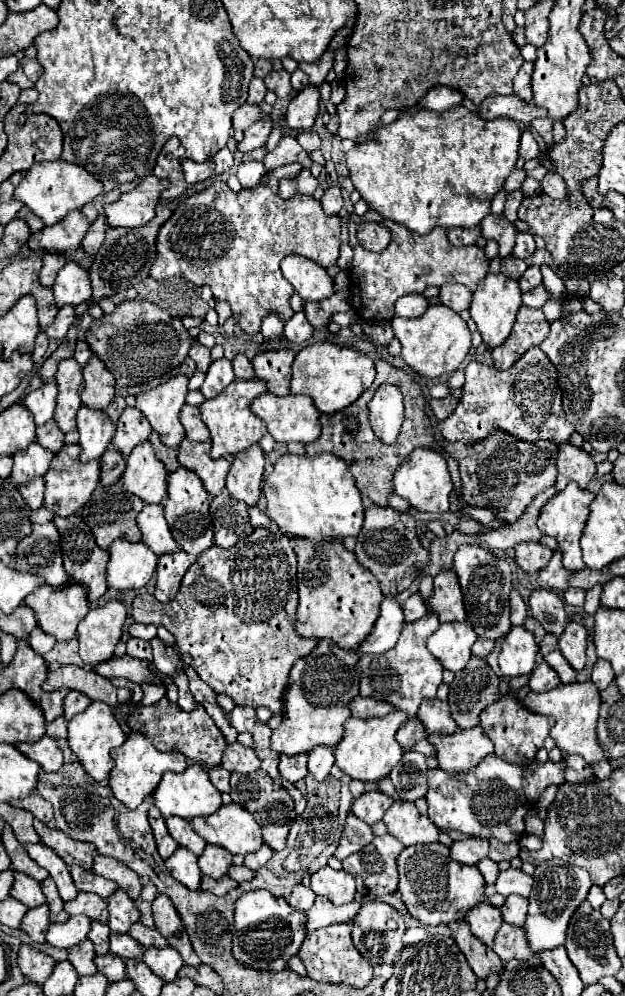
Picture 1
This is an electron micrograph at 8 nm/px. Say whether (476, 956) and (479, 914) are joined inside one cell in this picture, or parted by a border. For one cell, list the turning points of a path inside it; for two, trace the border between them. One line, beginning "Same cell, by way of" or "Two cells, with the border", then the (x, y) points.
Two cells, with the border (464, 919), (467, 921), (473, 936), (476, 936), (477, 940), (480, 940), (484, 945), (492, 948)

